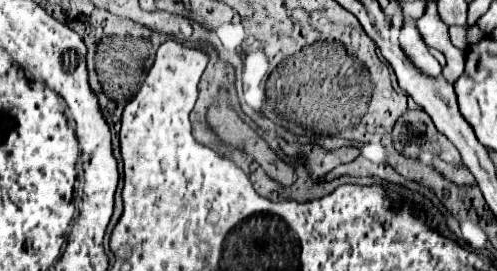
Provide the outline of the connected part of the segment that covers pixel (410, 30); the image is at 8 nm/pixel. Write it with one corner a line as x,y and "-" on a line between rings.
407,21
403,25
399,43
403,45
403,51
407,53
407,57
411,57
411,61
415,61
415,65
419,65
419,69
423,69
423,73
431,73
431,77
435,77
435,73
441,73
439,61
429,53
429,47
423,41
423,37
419,35
413,21

